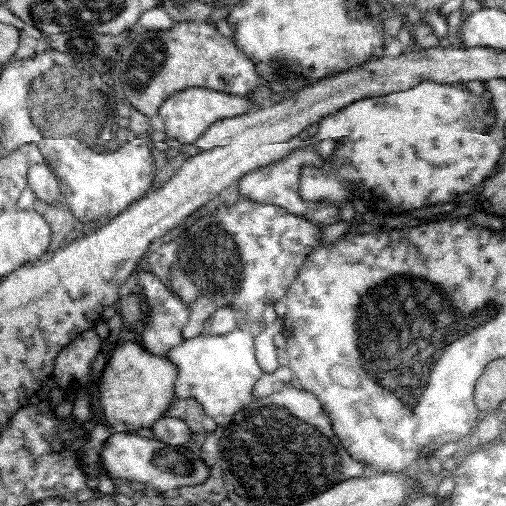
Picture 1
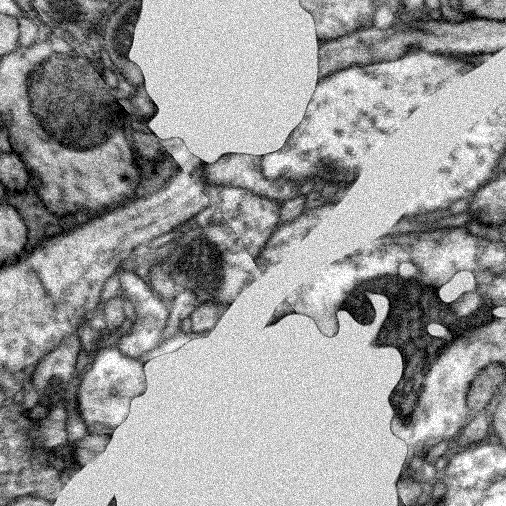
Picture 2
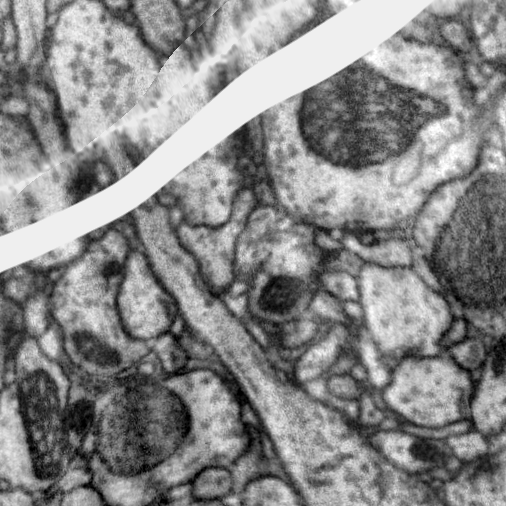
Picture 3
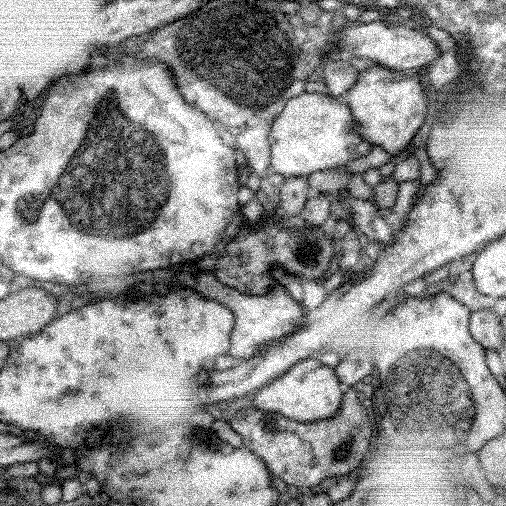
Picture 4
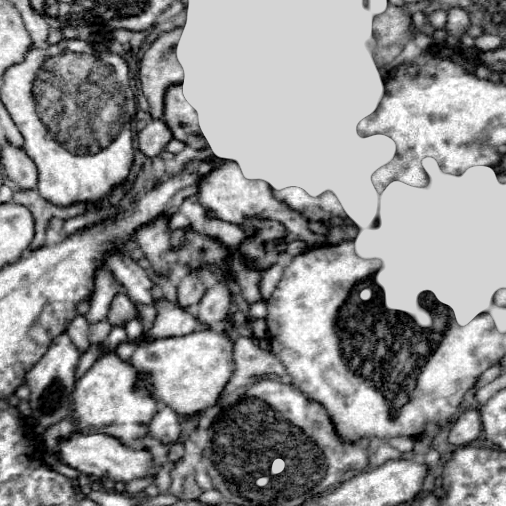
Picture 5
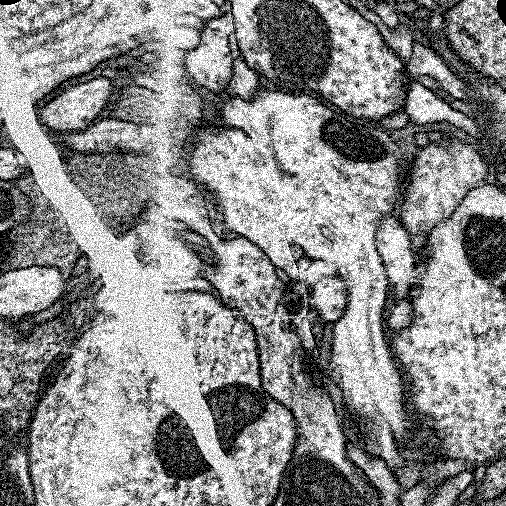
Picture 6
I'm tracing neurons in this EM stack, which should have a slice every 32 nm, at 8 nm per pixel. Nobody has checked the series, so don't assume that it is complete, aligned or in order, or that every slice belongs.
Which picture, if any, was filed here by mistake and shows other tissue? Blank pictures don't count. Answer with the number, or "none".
6

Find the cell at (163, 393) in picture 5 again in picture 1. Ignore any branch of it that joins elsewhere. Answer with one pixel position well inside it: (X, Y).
(220, 371)

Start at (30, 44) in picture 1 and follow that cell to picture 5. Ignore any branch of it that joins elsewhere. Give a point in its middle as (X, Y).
(35, 24)

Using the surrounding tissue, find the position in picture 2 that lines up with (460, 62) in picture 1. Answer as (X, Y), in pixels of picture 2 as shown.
(452, 35)

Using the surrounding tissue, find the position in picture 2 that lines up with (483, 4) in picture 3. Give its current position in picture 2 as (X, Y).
(501, 458)

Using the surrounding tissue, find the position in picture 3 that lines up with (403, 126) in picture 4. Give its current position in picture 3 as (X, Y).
(413, 407)

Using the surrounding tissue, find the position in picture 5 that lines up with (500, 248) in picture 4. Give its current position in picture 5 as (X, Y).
(6, 253)

